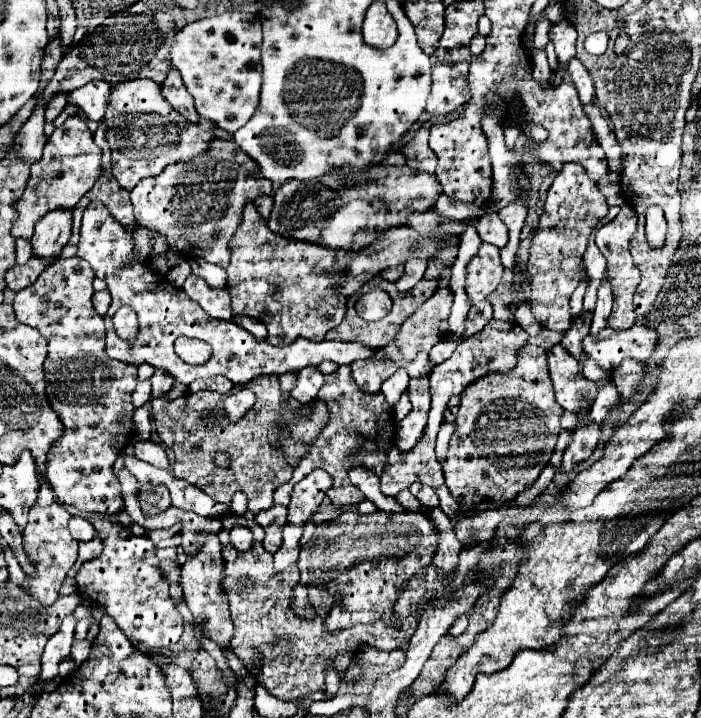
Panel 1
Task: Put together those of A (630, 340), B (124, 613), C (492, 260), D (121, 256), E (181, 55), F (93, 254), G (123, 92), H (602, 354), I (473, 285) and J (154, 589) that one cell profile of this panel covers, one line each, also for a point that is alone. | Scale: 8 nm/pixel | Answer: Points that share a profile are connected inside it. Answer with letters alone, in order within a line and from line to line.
A H
B J
C I
D F
E
G

